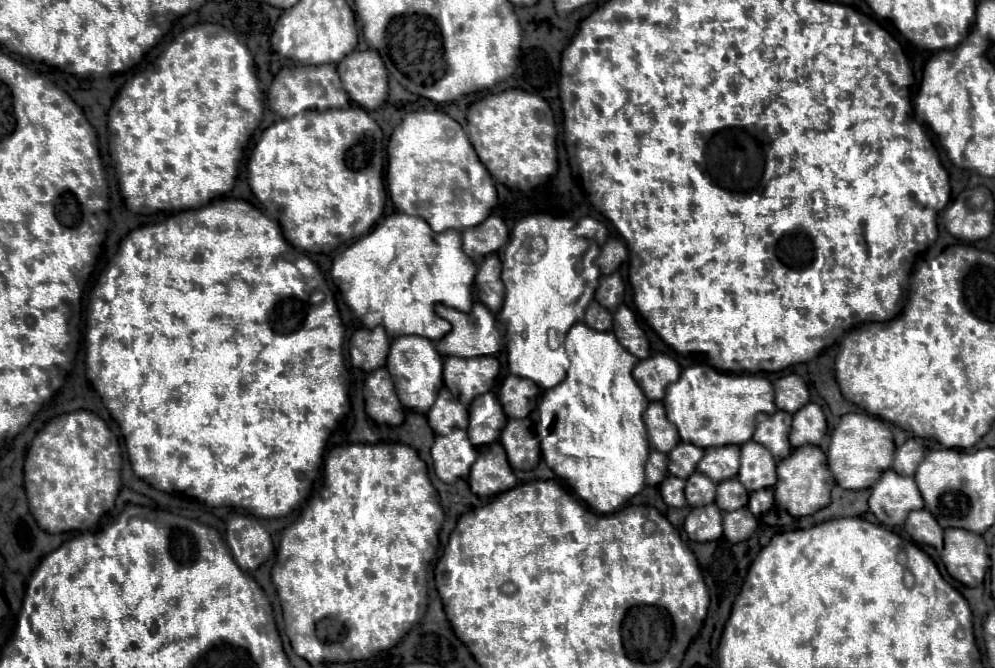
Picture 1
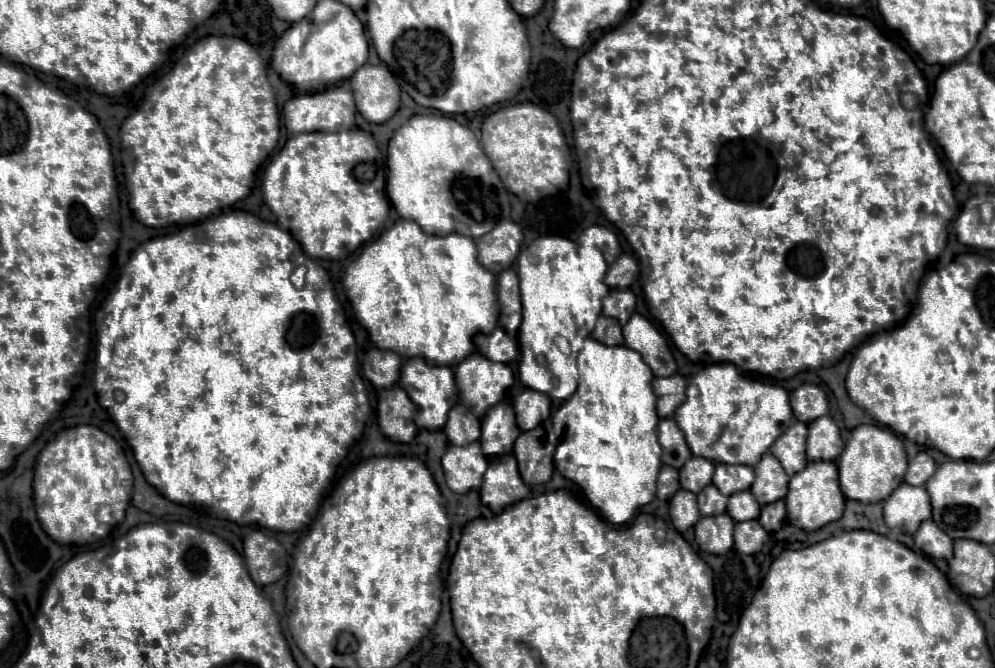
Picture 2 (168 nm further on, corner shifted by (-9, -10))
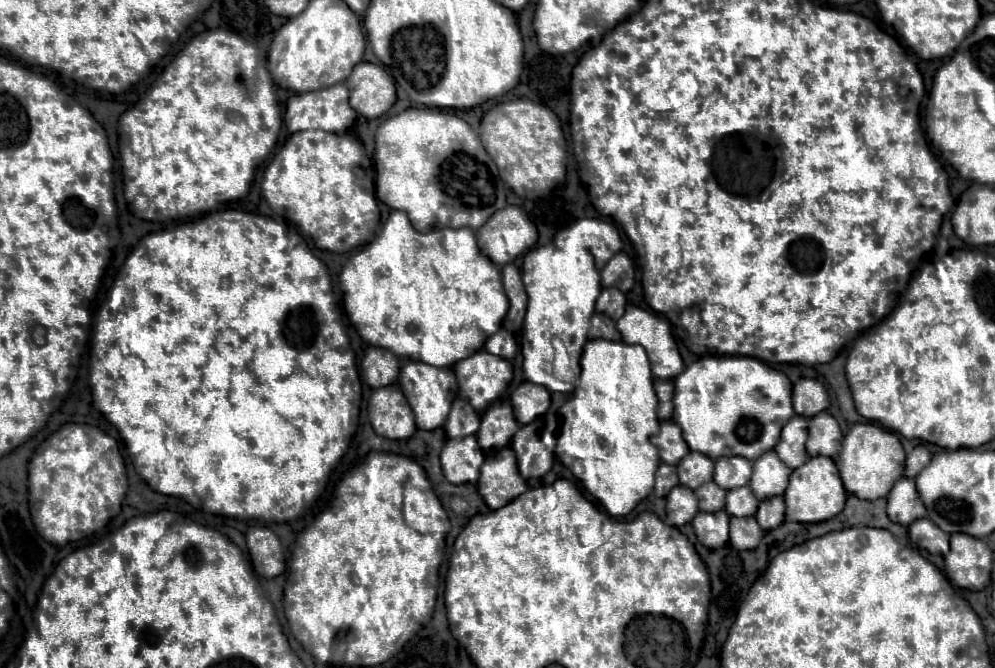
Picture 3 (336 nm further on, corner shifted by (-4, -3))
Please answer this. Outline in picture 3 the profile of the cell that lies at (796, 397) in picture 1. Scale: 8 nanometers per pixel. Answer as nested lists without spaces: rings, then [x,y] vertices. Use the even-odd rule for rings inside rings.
[[[801,379],[793,385],[793,409],[797,415],[811,417],[825,411],[829,405],[825,387],[815,379]]]

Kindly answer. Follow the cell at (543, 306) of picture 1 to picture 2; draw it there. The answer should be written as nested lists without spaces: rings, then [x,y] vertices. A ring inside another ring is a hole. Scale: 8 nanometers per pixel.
[[[542,236],[536,238],[528,248],[524,248],[518,256],[518,278],[520,278],[520,294],[522,294],[522,324],[520,324],[520,380],[524,386],[544,392],[550,398],[566,400],[576,392],[578,386],[578,370],[576,370],[576,356],[584,344],[584,338],[590,336],[594,330],[596,318],[602,312],[602,300],[610,292],[604,284],[604,274],[608,264],[604,262],[602,252],[595,248],[593,252],[578,252],[576,242],[560,236]],[[554,336],[564,336],[570,346],[572,354],[564,356],[556,344]]]

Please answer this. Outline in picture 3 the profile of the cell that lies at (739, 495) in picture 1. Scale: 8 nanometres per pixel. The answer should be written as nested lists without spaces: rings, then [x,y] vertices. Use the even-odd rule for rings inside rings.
[[[737,487],[727,491],[727,505],[725,511],[735,517],[751,517],[755,515],[755,507],[759,507],[759,501],[755,495],[751,495],[751,487]]]

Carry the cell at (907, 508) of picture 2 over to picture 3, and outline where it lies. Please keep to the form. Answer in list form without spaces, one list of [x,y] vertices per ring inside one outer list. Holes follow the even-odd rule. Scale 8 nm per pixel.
[[[901,477],[887,495],[887,517],[893,523],[911,525],[915,519],[921,519],[925,515],[927,509],[919,497],[915,481],[909,477]]]

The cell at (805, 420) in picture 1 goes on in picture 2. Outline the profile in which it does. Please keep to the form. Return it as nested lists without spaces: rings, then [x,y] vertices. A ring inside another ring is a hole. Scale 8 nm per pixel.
[[[830,416],[818,418],[808,424],[808,460],[838,460],[844,450],[840,430]]]

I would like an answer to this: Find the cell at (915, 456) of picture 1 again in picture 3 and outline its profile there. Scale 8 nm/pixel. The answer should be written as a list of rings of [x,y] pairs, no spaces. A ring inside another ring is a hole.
[[[917,445],[917,447],[907,455],[905,475],[907,475],[907,477],[915,477],[929,461],[931,461],[931,453],[929,453],[923,445]]]

